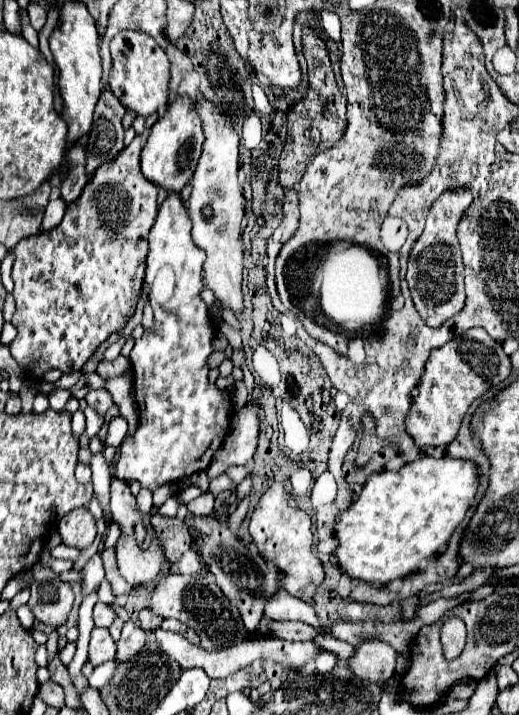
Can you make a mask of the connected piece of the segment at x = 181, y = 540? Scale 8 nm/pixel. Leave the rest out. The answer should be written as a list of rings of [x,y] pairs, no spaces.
[[[153,515],[151,525],[165,543],[167,561],[177,561],[185,551],[189,551],[193,547],[193,537],[191,537],[185,521],[177,519],[177,517],[165,519],[161,515]]]

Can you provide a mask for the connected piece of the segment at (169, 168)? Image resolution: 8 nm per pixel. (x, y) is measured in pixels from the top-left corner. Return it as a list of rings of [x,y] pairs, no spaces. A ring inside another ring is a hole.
[[[181,95],[167,107],[165,115],[151,127],[149,139],[141,153],[143,175],[155,185],[165,187],[169,193],[179,193],[183,185],[193,177],[193,171],[203,151],[203,141],[205,141],[203,123],[195,109],[195,103],[191,97]]]

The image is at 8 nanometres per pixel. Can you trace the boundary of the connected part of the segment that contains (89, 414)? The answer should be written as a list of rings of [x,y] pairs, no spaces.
[[[91,407],[85,409],[85,417],[87,417],[87,429],[85,429],[85,433],[87,433],[89,439],[93,439],[93,437],[97,435],[97,431],[101,429],[103,419],[101,419],[101,415],[99,415],[97,411],[93,411]]]

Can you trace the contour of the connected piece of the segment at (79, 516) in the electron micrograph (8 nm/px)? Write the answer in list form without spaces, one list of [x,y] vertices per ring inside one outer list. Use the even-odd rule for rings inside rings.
[[[77,507],[65,517],[59,519],[57,529],[63,537],[63,543],[69,547],[85,549],[93,543],[95,539],[95,517],[87,507]]]

